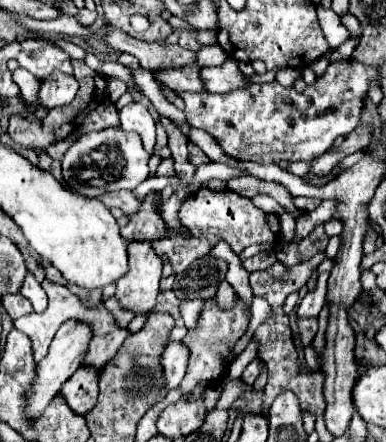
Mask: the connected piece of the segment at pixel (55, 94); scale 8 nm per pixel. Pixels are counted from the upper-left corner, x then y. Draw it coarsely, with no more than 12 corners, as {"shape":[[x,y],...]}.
{"shape":[[53,71],[39,83],[35,103],[19,101],[29,115],[39,107],[69,105],[79,89],[75,77]]}

